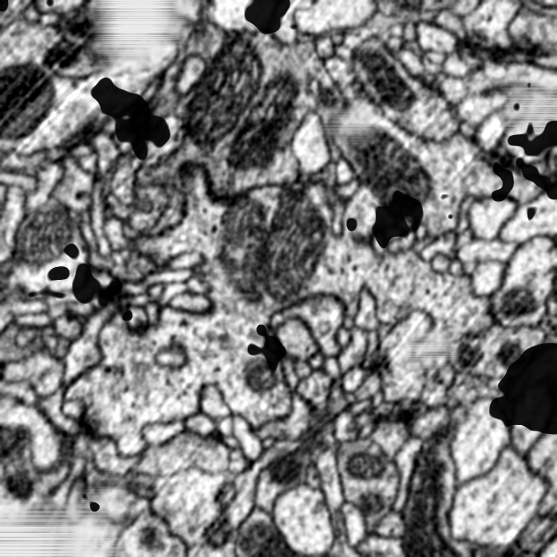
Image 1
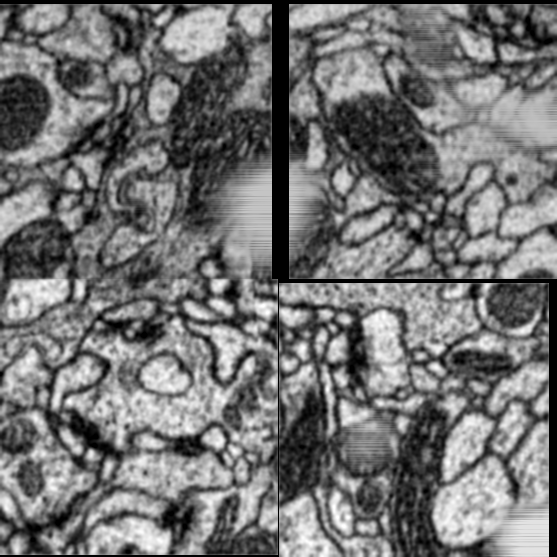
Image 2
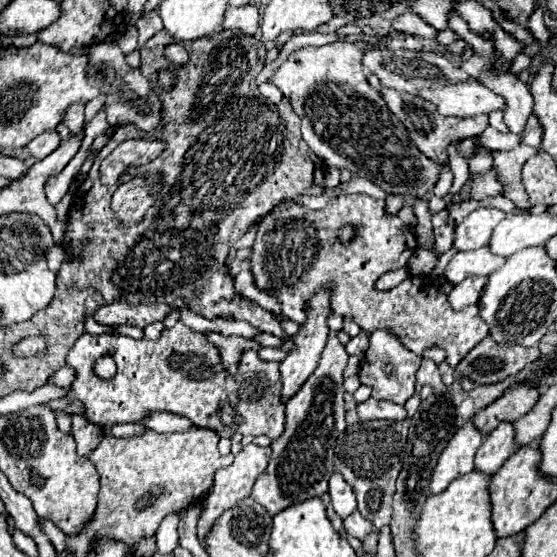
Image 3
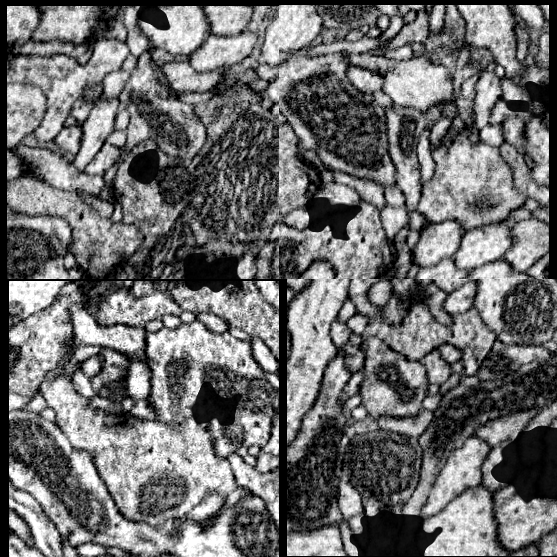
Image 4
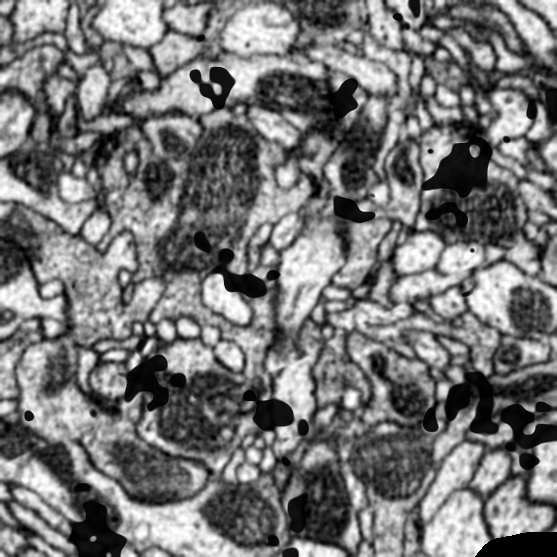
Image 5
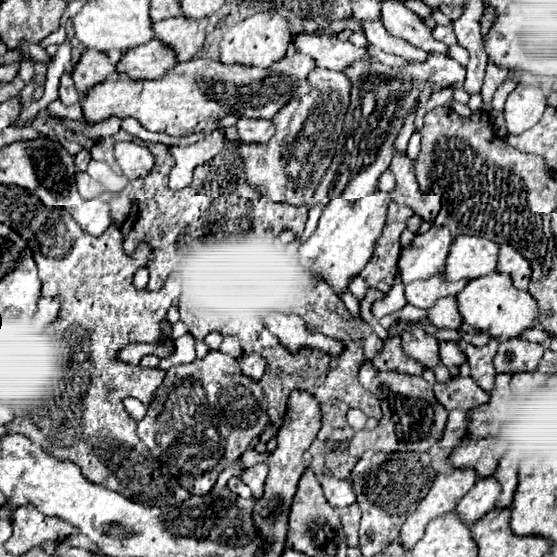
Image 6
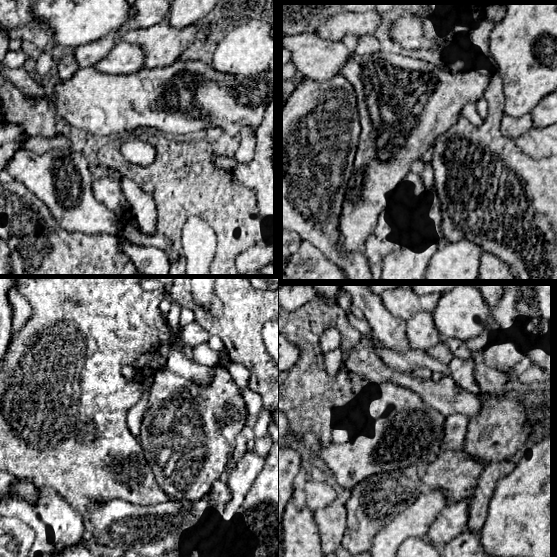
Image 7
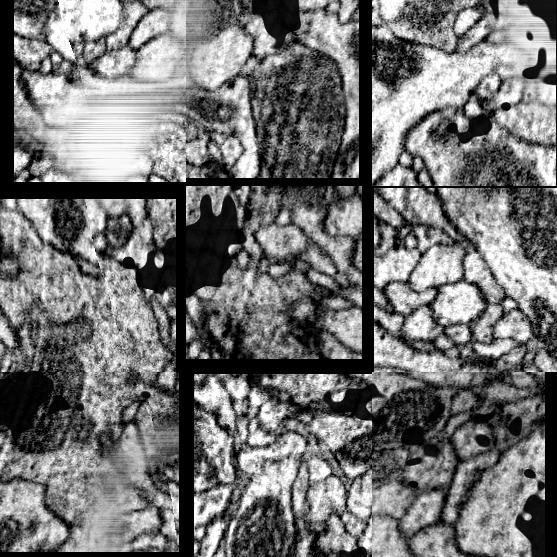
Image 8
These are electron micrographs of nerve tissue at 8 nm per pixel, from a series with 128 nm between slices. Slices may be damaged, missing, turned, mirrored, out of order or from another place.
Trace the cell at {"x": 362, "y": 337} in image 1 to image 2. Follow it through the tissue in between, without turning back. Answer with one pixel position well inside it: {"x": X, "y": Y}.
{"x": 339, "y": 351}

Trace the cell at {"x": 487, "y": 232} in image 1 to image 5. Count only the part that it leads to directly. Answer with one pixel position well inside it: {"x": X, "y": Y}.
{"x": 418, "y": 254}

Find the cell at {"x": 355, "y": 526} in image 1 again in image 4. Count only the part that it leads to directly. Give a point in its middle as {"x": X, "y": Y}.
{"x": 350, "y": 503}

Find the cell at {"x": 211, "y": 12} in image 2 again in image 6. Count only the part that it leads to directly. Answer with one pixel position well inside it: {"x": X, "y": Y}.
{"x": 110, "y": 21}

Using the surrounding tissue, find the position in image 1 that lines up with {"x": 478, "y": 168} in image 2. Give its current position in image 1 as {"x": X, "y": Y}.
{"x": 467, "y": 184}

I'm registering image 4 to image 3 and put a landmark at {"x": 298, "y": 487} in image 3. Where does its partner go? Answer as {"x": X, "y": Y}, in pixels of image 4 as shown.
{"x": 308, "y": 498}

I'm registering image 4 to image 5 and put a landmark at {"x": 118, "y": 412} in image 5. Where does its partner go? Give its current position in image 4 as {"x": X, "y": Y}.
{"x": 134, "y": 414}

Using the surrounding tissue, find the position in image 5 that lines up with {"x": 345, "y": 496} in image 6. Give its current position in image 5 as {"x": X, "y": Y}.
{"x": 356, "y": 490}

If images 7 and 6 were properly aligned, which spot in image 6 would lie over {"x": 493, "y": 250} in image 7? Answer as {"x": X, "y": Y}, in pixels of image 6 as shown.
{"x": 498, "y": 246}

